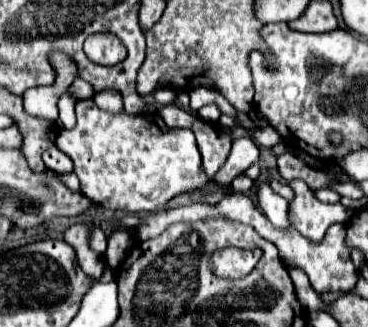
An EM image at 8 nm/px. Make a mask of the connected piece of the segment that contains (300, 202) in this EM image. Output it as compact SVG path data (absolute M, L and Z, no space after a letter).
M291 180L289 186L295 190L295 198L289 204L289 220L307 240L321 240L331 224L349 220L341 204L319 202L303 180Z

